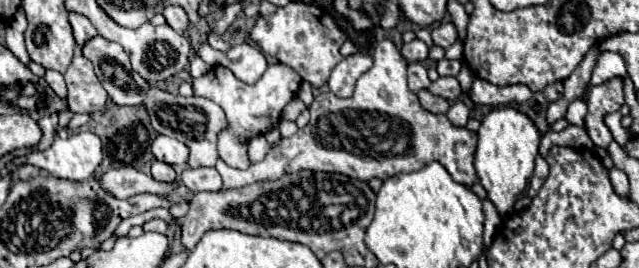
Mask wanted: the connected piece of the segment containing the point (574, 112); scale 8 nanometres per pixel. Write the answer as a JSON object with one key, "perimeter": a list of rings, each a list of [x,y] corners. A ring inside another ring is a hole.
{"perimeter":[[[577,99],[575,103],[569,105],[565,119],[567,119],[569,123],[573,123],[573,125],[583,127],[583,119],[585,119],[585,115],[587,115],[587,101],[585,101],[585,99]]]}

